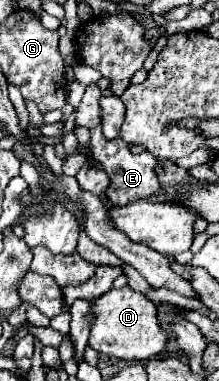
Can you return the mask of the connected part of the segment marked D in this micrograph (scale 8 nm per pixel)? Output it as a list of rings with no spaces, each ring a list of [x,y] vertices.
[[[129,285],[121,289],[109,289],[105,295],[97,297],[93,303],[93,313],[95,321],[91,327],[89,345],[103,355],[113,355],[129,361],[147,361],[167,347],[169,335],[159,323],[157,305],[143,293],[133,291]]]

